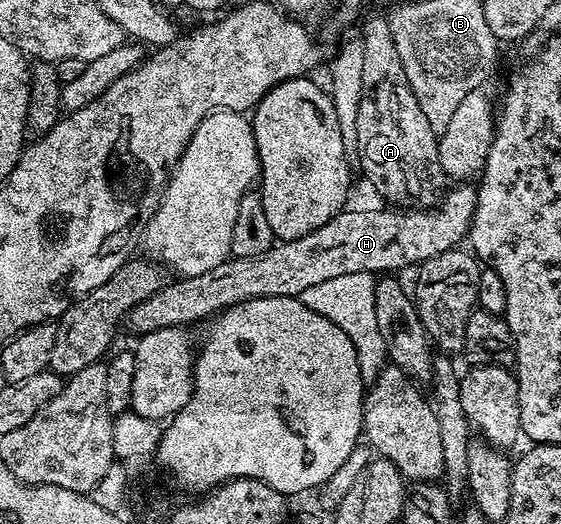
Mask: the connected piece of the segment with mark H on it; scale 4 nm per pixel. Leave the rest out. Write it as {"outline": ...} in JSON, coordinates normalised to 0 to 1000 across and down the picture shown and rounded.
{"outline":[[[815,351],[788,376],[777,393],[763,401],[731,399],[724,405],[715,397],[686,397],[693,401],[606,401],[597,414],[583,420],[576,435],[561,435],[561,443],[547,443],[547,450],[533,450],[533,458],[517,462],[496,460],[469,489],[453,492],[406,490],[401,498],[383,504],[376,519],[362,519],[339,531],[317,529],[296,536],[294,546],[241,588],[226,609],[226,622],[250,641],[262,634],[276,634],[283,626],[330,622],[355,607],[371,609],[422,576],[439,576],[442,569],[535,569],[547,550],[561,550],[561,542],[576,542],[576,534],[597,534],[597,527],[620,523],[663,523],[674,519],[708,519],[720,508],[742,511],[763,492],[783,489],[799,477],[816,475],[831,460],[836,431],[843,426],[850,397],[850,365],[841,353]]]}

